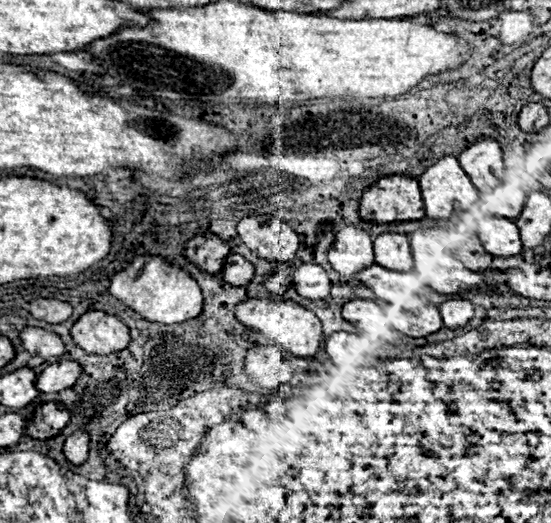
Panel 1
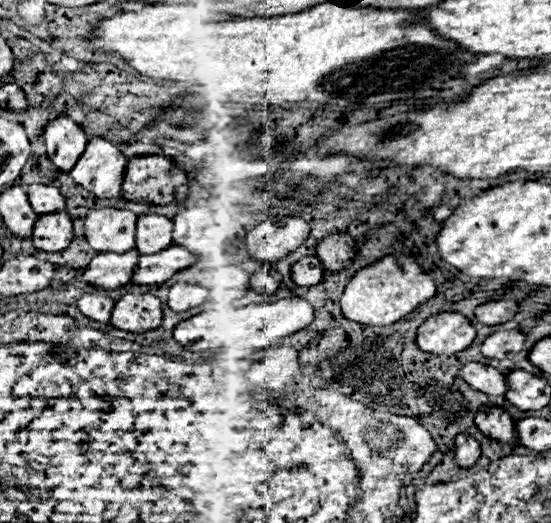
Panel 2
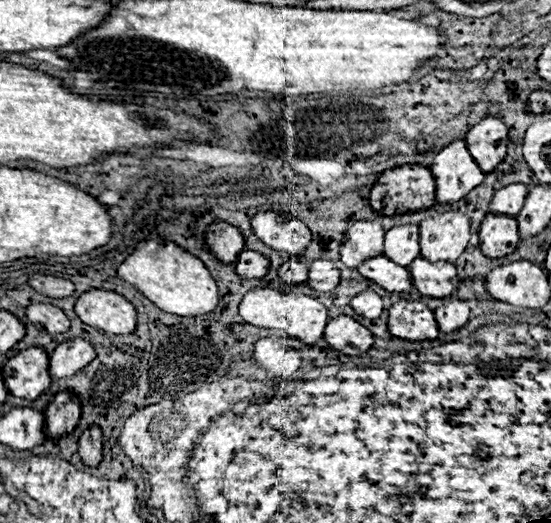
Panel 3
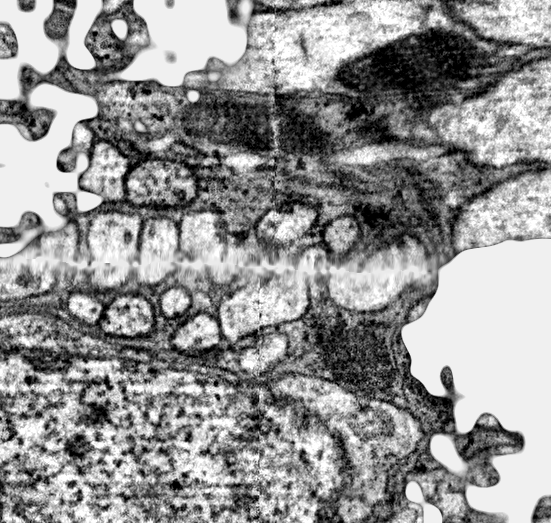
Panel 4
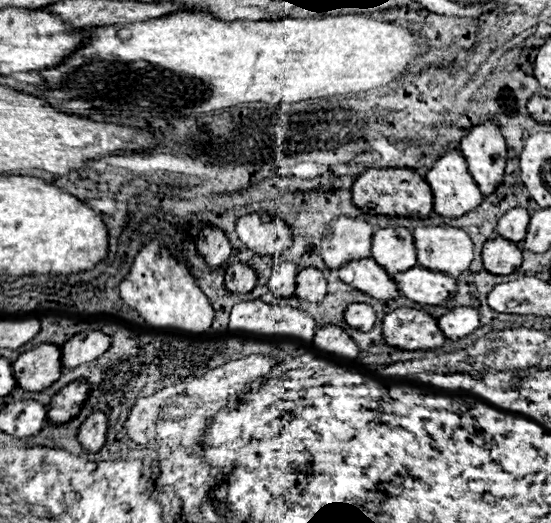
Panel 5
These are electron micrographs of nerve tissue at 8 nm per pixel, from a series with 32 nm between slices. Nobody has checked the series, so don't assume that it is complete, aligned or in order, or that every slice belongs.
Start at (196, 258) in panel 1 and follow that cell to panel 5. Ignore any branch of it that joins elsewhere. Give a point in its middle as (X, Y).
(214, 247)

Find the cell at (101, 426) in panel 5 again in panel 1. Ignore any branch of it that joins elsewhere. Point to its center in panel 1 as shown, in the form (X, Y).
(76, 447)

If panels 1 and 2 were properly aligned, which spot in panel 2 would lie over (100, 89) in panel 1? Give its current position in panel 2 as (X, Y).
(445, 93)

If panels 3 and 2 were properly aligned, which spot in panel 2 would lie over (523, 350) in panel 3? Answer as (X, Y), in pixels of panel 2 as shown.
(25, 332)

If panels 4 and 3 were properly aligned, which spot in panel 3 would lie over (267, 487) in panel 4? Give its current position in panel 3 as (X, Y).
(268, 483)

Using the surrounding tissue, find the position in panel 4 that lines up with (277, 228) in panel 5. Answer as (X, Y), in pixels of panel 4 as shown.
(273, 215)

